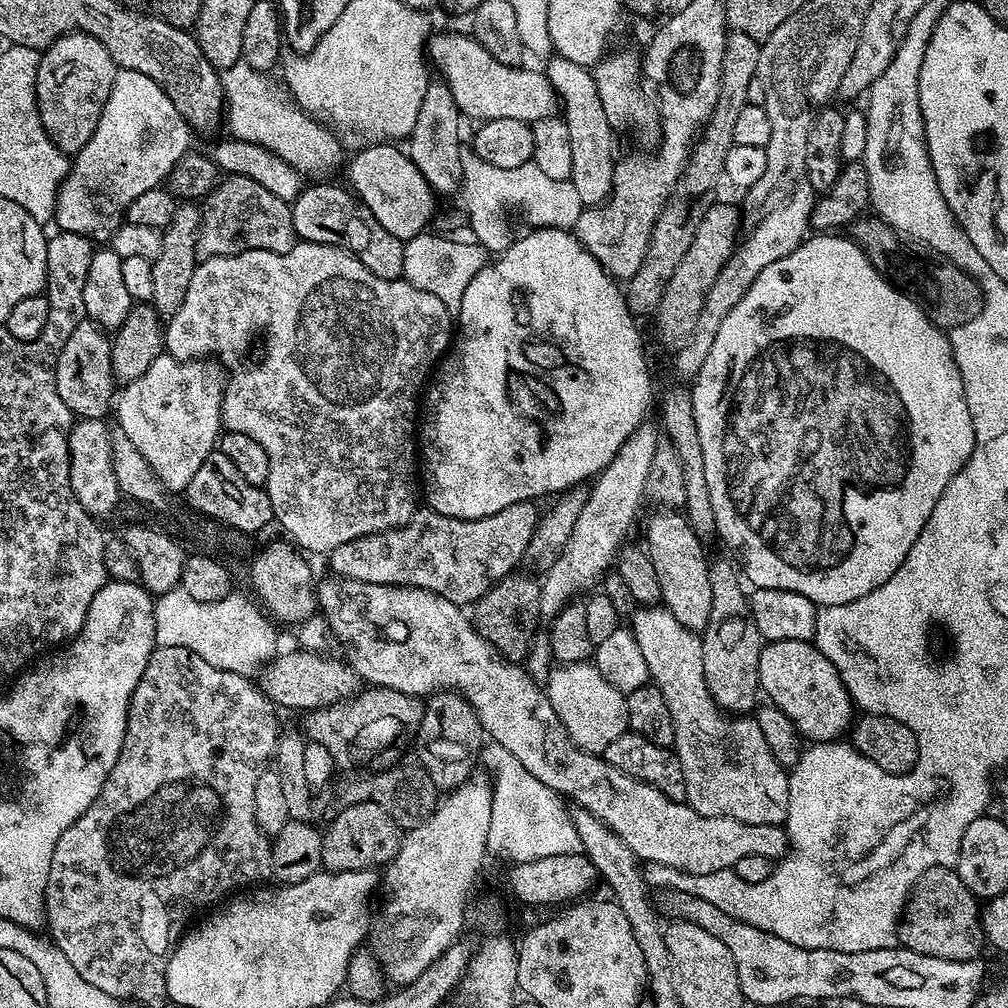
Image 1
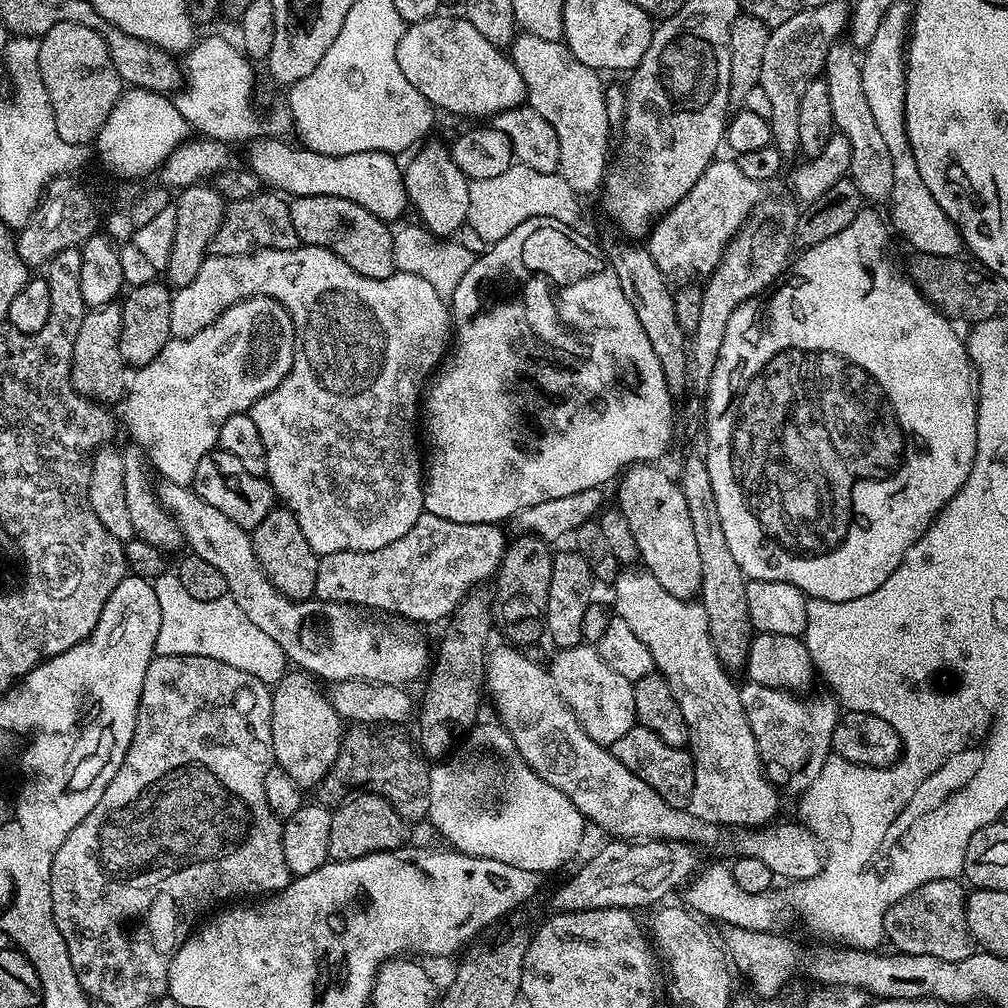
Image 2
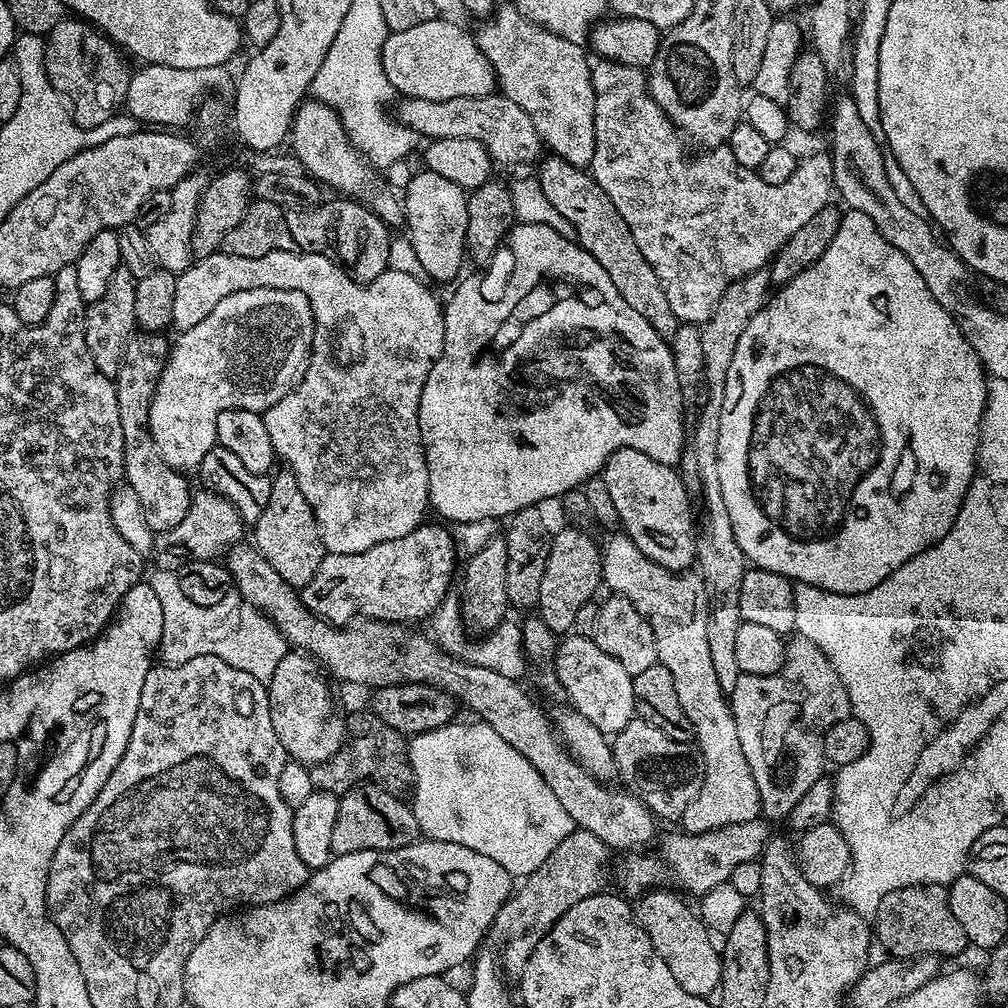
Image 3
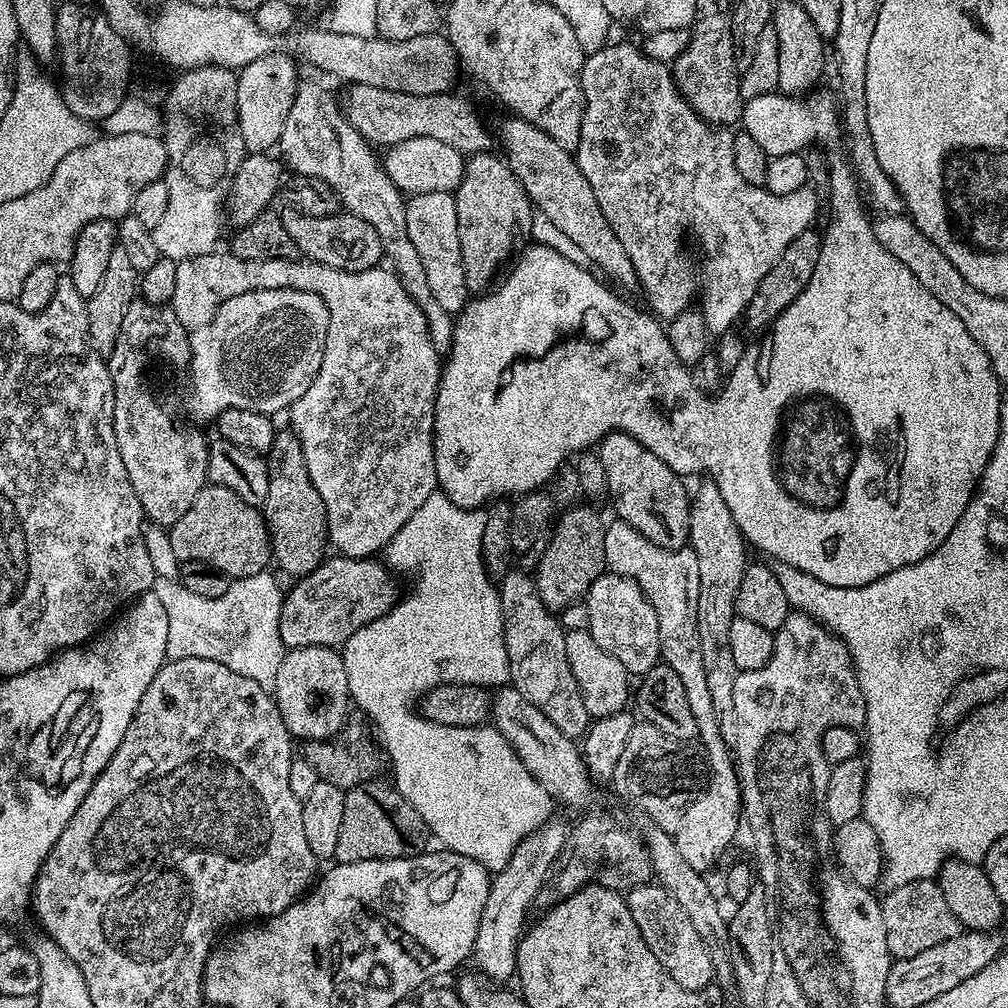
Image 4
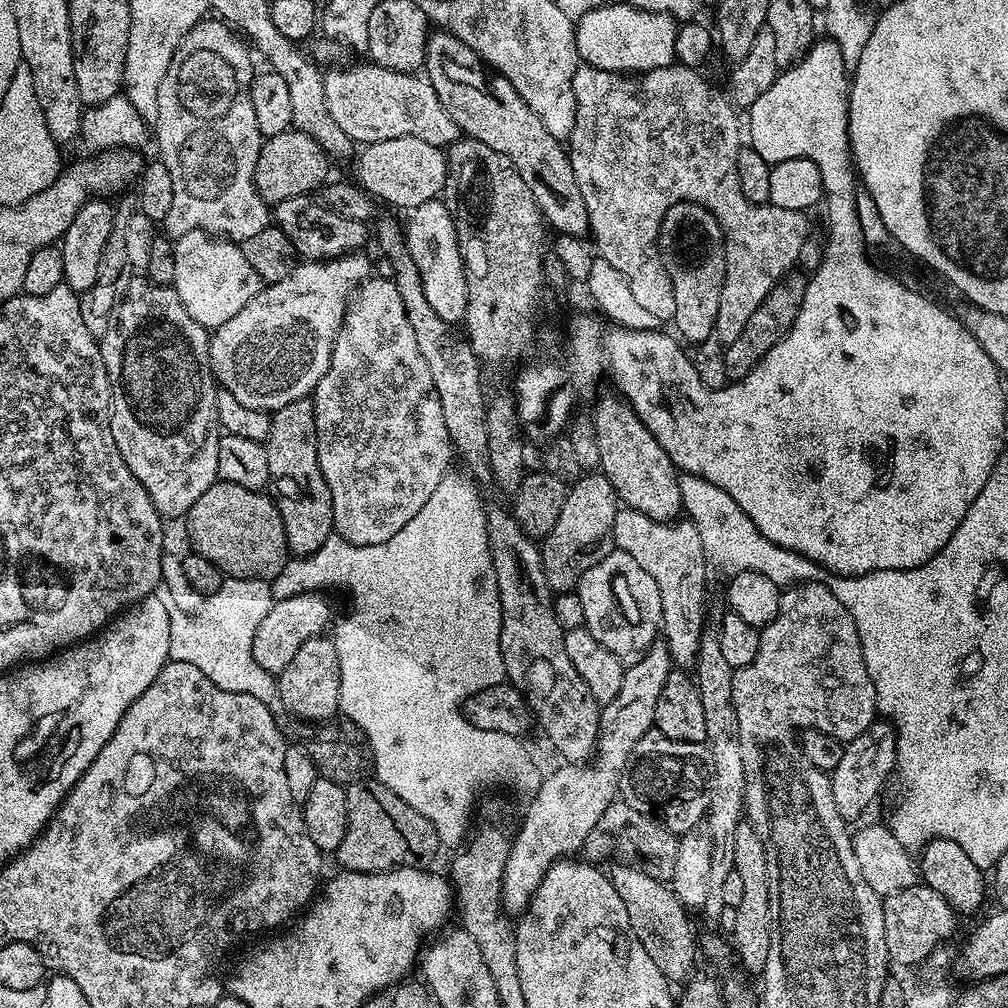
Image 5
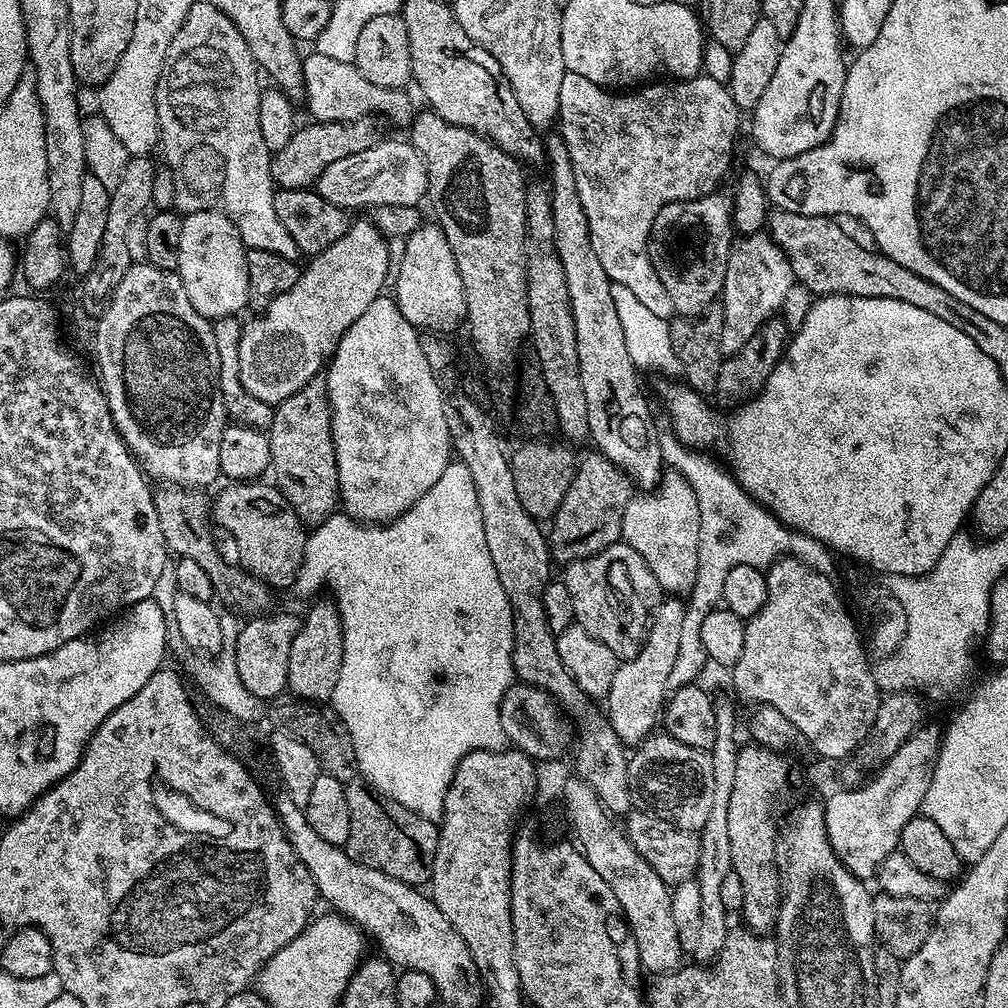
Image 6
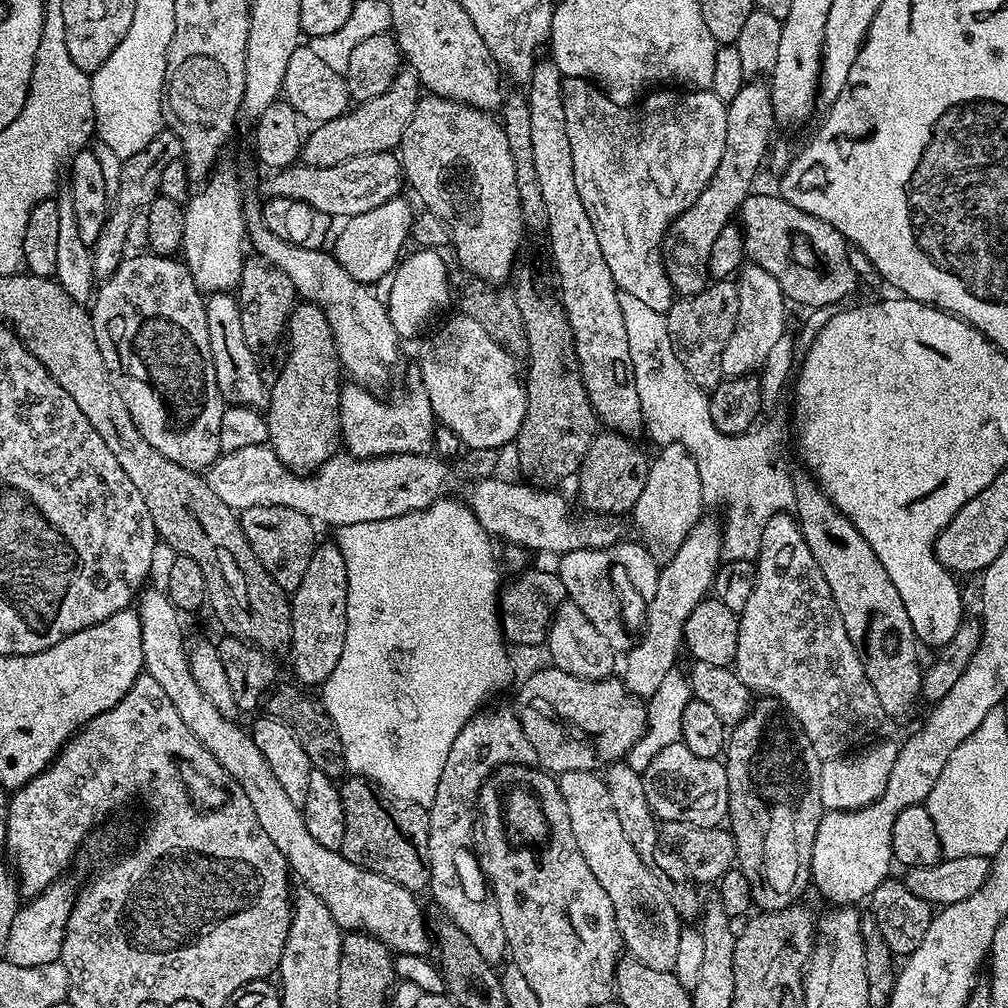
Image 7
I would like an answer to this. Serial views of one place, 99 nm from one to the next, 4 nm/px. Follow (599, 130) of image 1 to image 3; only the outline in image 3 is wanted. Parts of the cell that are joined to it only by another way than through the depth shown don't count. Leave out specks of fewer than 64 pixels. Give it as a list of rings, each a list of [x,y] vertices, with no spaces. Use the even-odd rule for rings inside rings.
[[[511,2],[499,5],[498,11],[487,17],[480,29],[475,29],[476,45],[490,62],[499,91],[510,102],[518,102],[526,114],[530,114],[530,122],[534,122],[534,130],[538,130],[540,140],[545,149],[553,156],[561,156],[574,166],[587,169],[594,158],[594,86],[592,85],[592,64],[584,57],[585,49],[574,42],[566,42],[558,34],[546,30],[537,24],[531,24],[527,18]]]

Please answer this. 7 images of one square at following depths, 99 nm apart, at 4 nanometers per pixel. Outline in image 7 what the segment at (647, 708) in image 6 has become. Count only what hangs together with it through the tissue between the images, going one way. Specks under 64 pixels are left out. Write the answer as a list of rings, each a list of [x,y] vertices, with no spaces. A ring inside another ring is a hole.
[[[701,518],[699,522],[694,526],[694,530],[690,530],[690,534],[686,534],[686,542],[682,542],[682,546],[678,548],[676,553],[674,554],[674,558],[670,558],[670,562],[668,564],[663,565],[660,568],[660,573],[658,574],[658,586],[654,589],[654,598],[650,598],[646,602],[646,608],[648,608],[648,613],[644,616],[644,633],[641,634],[640,640],[638,639],[633,643],[632,647],[628,649],[626,653],[626,659],[628,661],[623,661],[622,664],[622,672],[624,668],[624,673],[622,673],[622,679],[626,687],[628,687],[628,691],[632,693],[634,696],[639,696],[641,698],[647,698],[654,694],[654,690],[658,690],[658,685],[663,682],[666,678],[666,674],[670,674],[677,667],[676,659],[679,658],[680,652],[682,656],[682,649],[684,648],[684,627],[686,626],[686,618],[690,618],[690,614],[694,614],[694,606],[698,606],[701,600],[705,599],[713,591],[714,585],[716,583],[716,570],[720,567],[722,563],[722,536],[718,531],[718,524],[716,524],[712,520],[708,520],[708,518]]]

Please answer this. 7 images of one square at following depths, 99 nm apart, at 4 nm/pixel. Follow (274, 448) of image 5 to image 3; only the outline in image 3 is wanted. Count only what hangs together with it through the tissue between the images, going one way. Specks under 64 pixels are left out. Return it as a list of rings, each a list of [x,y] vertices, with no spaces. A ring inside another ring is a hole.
[[[290,471],[278,472],[271,477],[270,499],[266,502],[266,510],[262,510],[251,529],[250,540],[262,558],[266,558],[266,562],[278,570],[278,575],[290,587],[299,590],[308,585],[314,574],[318,574],[318,566],[322,566],[322,558],[326,553],[314,510],[310,510],[310,502],[306,502],[302,490],[298,490],[298,480]]]

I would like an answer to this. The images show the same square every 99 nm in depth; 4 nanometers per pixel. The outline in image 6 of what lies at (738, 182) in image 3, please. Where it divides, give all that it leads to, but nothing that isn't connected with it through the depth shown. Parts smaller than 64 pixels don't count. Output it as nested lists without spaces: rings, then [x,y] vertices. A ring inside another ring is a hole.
[[[565,71],[562,78],[562,90],[558,90],[560,114],[558,117],[558,134],[566,142],[566,150],[570,154],[570,162],[574,166],[574,182],[578,182],[578,198],[582,198],[582,210],[586,210],[586,222],[590,222],[590,246],[594,246],[594,254],[598,254],[598,262],[602,262],[602,270],[613,282],[628,280],[628,264],[640,264],[648,252],[640,252],[640,244],[648,244],[650,226],[654,226],[654,218],[658,218],[658,210],[675,200],[693,200],[699,196],[707,196],[717,187],[716,184],[728,172],[732,164],[732,147],[736,144],[736,131],[740,128],[742,109],[728,93],[728,85],[715,81],[711,76],[701,74],[691,76],[688,80],[667,82],[648,82],[635,90],[617,94],[607,88],[600,88],[590,78],[582,78],[582,74]],[[758,231],[745,235],[743,238],[745,240],[737,239],[733,243],[732,253],[728,256],[728,269],[724,279],[724,291],[722,293],[724,325],[722,326],[722,346],[720,347],[724,356],[733,356],[738,350],[742,350],[742,346],[746,346],[746,342],[750,342],[750,338],[754,338],[754,334],[758,334],[762,325],[779,313],[776,311],[783,306],[784,299],[791,294],[792,284],[794,285],[790,262],[783,250],[772,241],[771,235]]]

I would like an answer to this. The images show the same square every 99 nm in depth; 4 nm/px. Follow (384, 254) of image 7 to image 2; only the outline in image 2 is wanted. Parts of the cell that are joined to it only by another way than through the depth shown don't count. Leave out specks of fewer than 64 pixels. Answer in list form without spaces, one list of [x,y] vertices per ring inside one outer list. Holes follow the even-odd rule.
[[[249,296],[246,300],[239,300],[237,304],[227,308],[210,326],[198,330],[198,334],[194,334],[185,340],[175,338],[169,340],[167,346],[158,354],[158,358],[154,358],[154,362],[150,362],[144,368],[135,369],[134,375],[136,377],[133,380],[131,377],[130,383],[126,388],[126,395],[122,401],[124,424],[128,427],[129,434],[132,435],[130,437],[131,443],[136,444],[144,451],[149,465],[157,473],[160,471],[159,475],[163,479],[175,484],[191,485],[194,478],[194,470],[198,470],[198,462],[202,462],[202,458],[206,458],[206,454],[217,447],[216,439],[222,430],[222,422],[226,422],[226,418],[230,418],[236,412],[248,412],[254,401],[262,398],[270,390],[277,388],[286,378],[286,374],[290,370],[295,357],[296,327],[286,310],[286,306],[279,304],[272,296]]]

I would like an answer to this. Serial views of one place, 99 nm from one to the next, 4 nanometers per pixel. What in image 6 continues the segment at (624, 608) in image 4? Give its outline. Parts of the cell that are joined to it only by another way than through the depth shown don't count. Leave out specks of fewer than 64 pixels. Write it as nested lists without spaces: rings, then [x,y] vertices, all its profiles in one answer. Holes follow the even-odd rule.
[[[617,542],[598,554],[563,565],[562,572],[566,590],[570,590],[570,599],[574,601],[575,623],[581,624],[591,636],[598,638],[602,646],[610,646],[610,650],[614,650],[614,654],[621,661],[634,658],[637,645],[632,644],[631,638],[624,633],[624,620],[612,601],[611,576],[612,572],[621,572],[628,579],[629,590],[645,604],[645,609],[658,607],[662,599],[662,589],[658,578],[654,578],[654,574],[646,566],[642,554],[638,554],[638,550],[626,543]]]

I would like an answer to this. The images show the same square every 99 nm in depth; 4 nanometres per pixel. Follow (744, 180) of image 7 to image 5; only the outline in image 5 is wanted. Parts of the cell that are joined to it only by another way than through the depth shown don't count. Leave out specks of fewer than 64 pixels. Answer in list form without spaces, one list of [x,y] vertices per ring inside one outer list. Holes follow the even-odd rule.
[[[689,200],[678,202],[666,210],[656,235],[658,254],[662,258],[662,266],[666,274],[670,274],[670,286],[674,294],[674,314],[671,323],[676,324],[676,332],[684,340],[689,340],[689,345],[701,345],[708,335],[716,332],[716,319],[722,302],[722,286],[728,269],[728,256],[724,252],[724,235],[720,229],[718,218],[710,214],[700,204],[692,204]]]

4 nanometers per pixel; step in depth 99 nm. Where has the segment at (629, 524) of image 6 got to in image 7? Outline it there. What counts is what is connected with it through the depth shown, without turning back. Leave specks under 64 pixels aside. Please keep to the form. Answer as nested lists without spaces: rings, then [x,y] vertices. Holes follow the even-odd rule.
[[[672,444],[661,447],[656,453],[648,466],[646,486],[642,494],[638,494],[638,502],[632,507],[630,516],[636,519],[639,539],[644,547],[655,558],[657,565],[663,566],[674,558],[682,542],[686,542],[686,534],[690,534],[701,520],[703,512],[700,511],[705,511],[706,505],[696,459],[687,449],[682,444]]]

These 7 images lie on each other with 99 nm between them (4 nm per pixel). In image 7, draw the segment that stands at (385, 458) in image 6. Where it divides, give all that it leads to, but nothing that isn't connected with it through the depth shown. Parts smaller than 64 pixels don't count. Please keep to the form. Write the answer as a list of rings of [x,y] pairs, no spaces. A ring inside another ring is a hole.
[[[348,383],[340,389],[340,435],[343,447],[351,455],[370,460],[380,456],[422,455],[433,451],[432,439],[436,436],[437,425],[434,423],[430,398],[423,387],[415,386],[409,390],[405,400],[392,400],[387,404],[365,385]]]

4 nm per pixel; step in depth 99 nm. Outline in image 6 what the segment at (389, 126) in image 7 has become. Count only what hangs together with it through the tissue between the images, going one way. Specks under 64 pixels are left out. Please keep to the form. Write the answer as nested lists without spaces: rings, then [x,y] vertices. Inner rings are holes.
[[[363,116],[346,122],[308,122],[308,125],[297,127],[296,133],[278,150],[272,158],[272,179],[281,189],[311,189],[316,180],[334,162],[341,158],[350,158],[358,150],[374,146],[382,136],[377,121],[372,116]]]

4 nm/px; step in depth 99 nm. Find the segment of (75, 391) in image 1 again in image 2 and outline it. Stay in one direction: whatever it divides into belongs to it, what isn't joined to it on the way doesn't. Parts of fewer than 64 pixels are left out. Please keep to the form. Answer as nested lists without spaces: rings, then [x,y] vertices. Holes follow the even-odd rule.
[[[113,302],[85,311],[72,355],[72,384],[83,394],[105,406],[119,405],[126,395],[126,365],[120,349],[122,314],[120,304]]]

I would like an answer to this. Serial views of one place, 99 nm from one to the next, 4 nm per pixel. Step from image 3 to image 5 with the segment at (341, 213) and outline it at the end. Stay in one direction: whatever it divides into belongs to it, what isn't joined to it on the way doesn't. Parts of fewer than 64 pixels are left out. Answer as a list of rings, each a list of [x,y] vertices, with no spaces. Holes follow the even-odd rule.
[[[311,195],[286,198],[274,206],[274,224],[284,231],[286,238],[296,248],[297,257],[304,260],[335,260],[349,254],[356,254],[367,240],[370,228],[367,223],[344,218],[342,214],[332,213],[323,203],[312,201]]]

